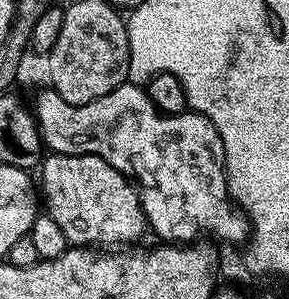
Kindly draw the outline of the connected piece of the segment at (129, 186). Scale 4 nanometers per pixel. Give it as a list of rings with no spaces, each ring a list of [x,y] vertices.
[[[48,153],[42,159],[41,171],[43,170],[43,190],[41,186],[41,198],[47,201],[46,217],[53,220],[53,224],[57,224],[57,228],[61,228],[61,232],[65,232],[65,240],[75,248],[127,248],[130,242],[135,242],[143,234],[143,229],[148,229],[149,223],[145,215],[143,215],[143,205],[139,199],[139,191],[136,183],[127,178],[121,172],[117,172],[117,168],[110,166],[105,160],[101,160],[92,154],[56,154]]]

